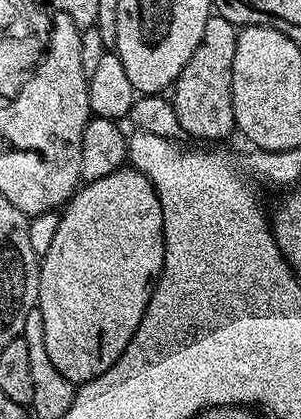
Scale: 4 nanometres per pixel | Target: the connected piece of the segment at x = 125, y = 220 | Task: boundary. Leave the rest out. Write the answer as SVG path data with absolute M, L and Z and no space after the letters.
M124 165L119 170L109 173L109 177L101 177L92 183L84 182L67 200L59 215L53 245L49 245L49 253L41 256L37 306L41 309L41 317L45 325L45 349L49 353L49 361L53 361L53 365L57 365L57 369L65 377L69 377L71 383L82 385L91 379L96 379L101 373L105 373L105 369L109 369L118 361L121 353L125 353L125 345L129 345L133 333L137 333L137 325L141 325L141 317L145 317L145 305L149 305L149 297L159 279L164 257L161 201L157 197L154 185L149 181L149 177L145 177L134 167Z

